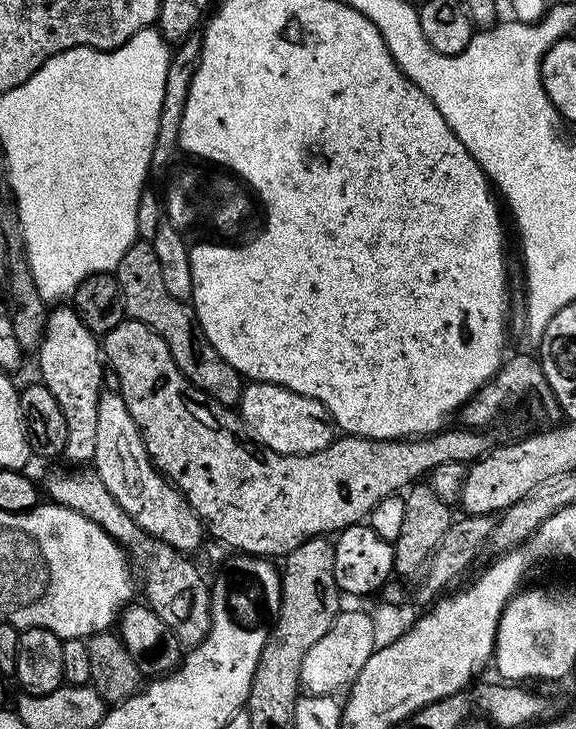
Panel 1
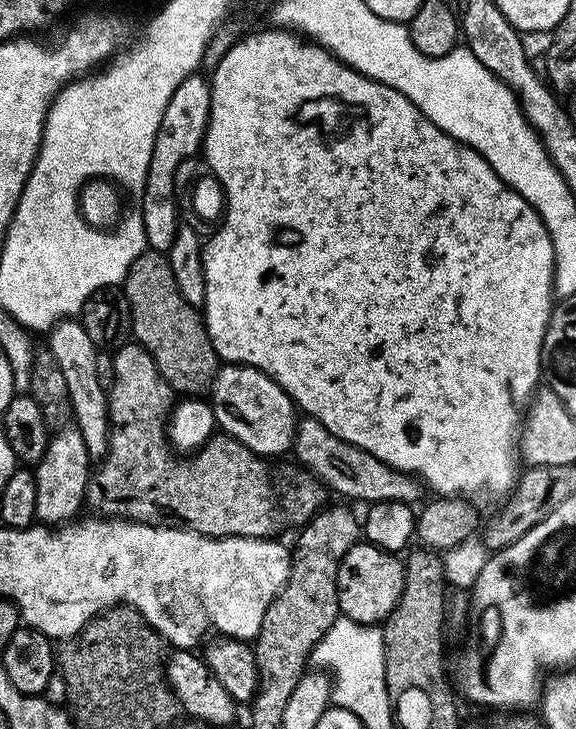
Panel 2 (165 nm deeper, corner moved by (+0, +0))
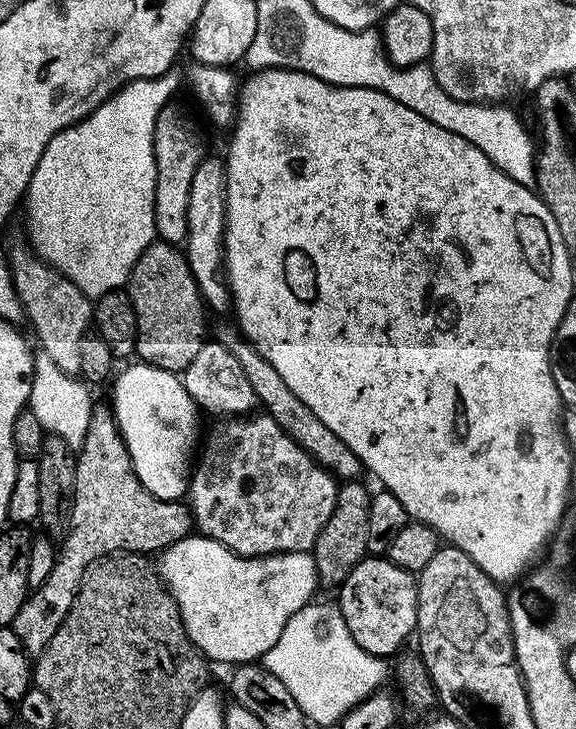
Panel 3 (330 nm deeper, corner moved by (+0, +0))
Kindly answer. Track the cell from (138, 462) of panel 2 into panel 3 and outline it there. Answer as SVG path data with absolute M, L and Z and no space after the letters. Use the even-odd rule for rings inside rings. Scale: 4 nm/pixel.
M93 407L90 430L86 430L84 445L78 449L76 458L74 502L67 529L62 537L64 545L62 543L59 545L54 570L50 570L50 578L46 578L46 582L42 582L40 588L29 591L26 602L22 602L22 610L14 614L14 622L10 626L14 634L18 634L18 642L22 642L29 656L33 658L41 656L46 646L50 646L50 638L58 634L58 626L62 626L66 614L70 614L70 606L74 606L76 595L84 585L84 577L88 575L93 565L106 556L117 554L159 554L174 542L189 535L193 528L192 514L187 503L154 498L154 494L150 494L150 490L142 486L138 474L134 474L130 454L126 450L124 439L120 436L111 407Z

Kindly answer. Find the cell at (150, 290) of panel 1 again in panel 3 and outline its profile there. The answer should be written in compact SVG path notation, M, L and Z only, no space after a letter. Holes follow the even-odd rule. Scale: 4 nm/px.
M149 244L130 270L126 291L138 322L135 355L143 363L183 374L206 343L206 305L190 274L190 266L183 251L174 244Z

